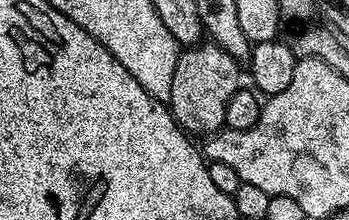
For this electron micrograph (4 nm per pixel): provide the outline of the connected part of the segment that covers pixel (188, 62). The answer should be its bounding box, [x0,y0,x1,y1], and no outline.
[167,44,242,135]

